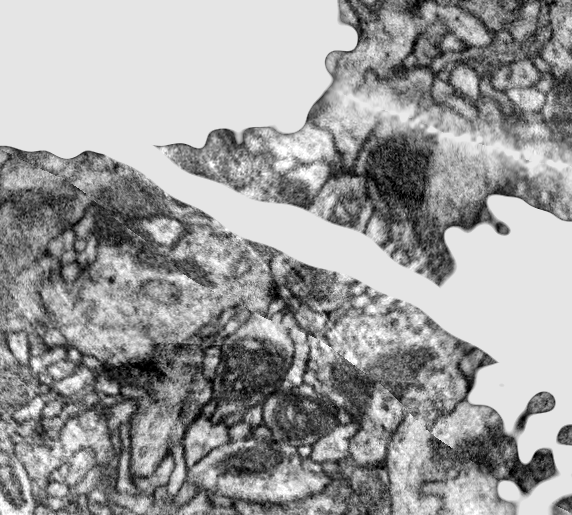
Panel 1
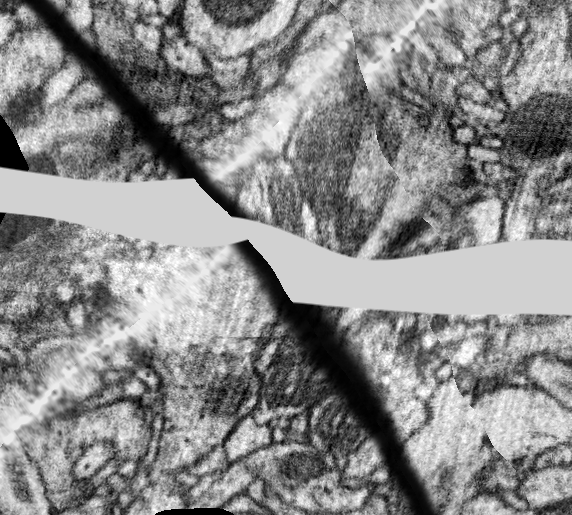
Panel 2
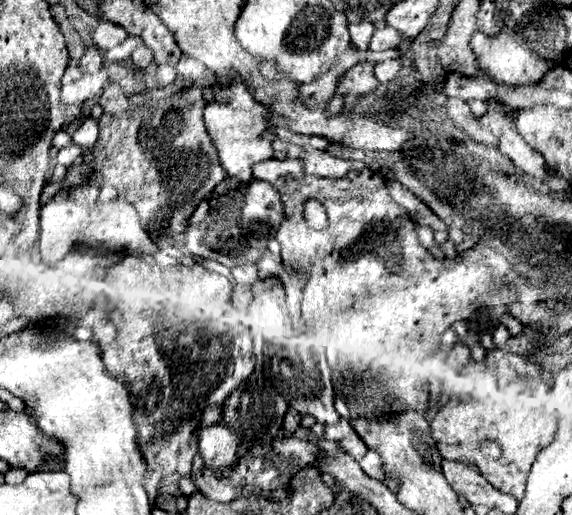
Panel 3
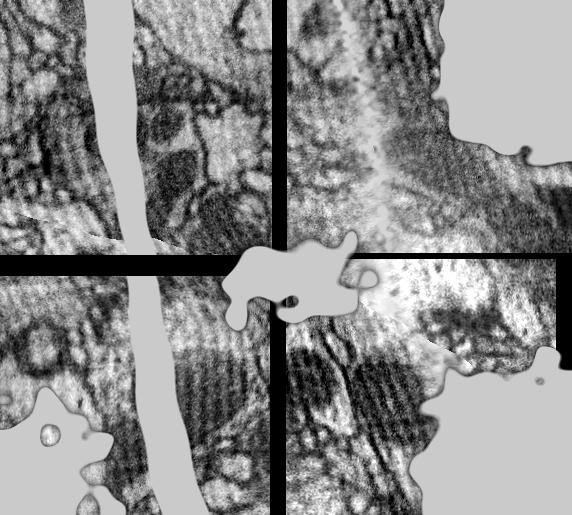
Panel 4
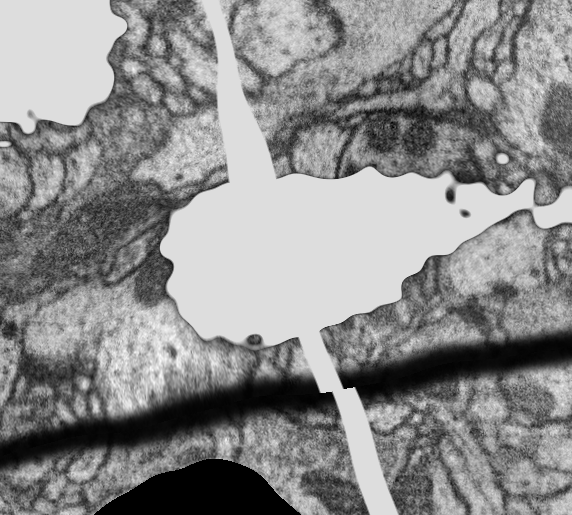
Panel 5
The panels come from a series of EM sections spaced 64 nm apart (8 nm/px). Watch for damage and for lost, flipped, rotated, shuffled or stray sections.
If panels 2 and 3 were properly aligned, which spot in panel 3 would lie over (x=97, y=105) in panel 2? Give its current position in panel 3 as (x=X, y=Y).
(x=499, y=176)

